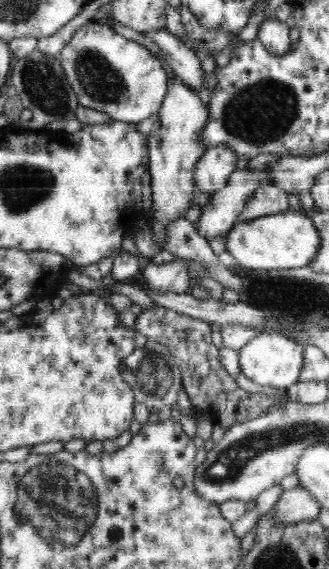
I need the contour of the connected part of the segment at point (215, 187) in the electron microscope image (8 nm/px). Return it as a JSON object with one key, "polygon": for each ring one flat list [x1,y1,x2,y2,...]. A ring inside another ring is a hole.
{"polygon":[[227,145,209,148,196,169,197,186,205,193,221,190,237,170,238,156]]}

